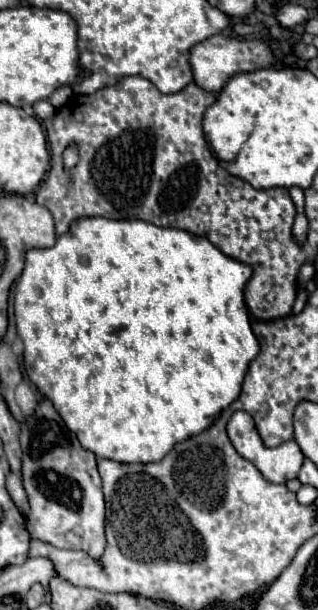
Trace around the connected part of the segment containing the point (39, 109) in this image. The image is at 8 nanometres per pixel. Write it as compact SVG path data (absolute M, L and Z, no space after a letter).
M48 100L34 104L34 114L36 114L36 118L40 118L40 120L46 120L46 118L54 116L54 112L56 112L56 108L54 108Z

